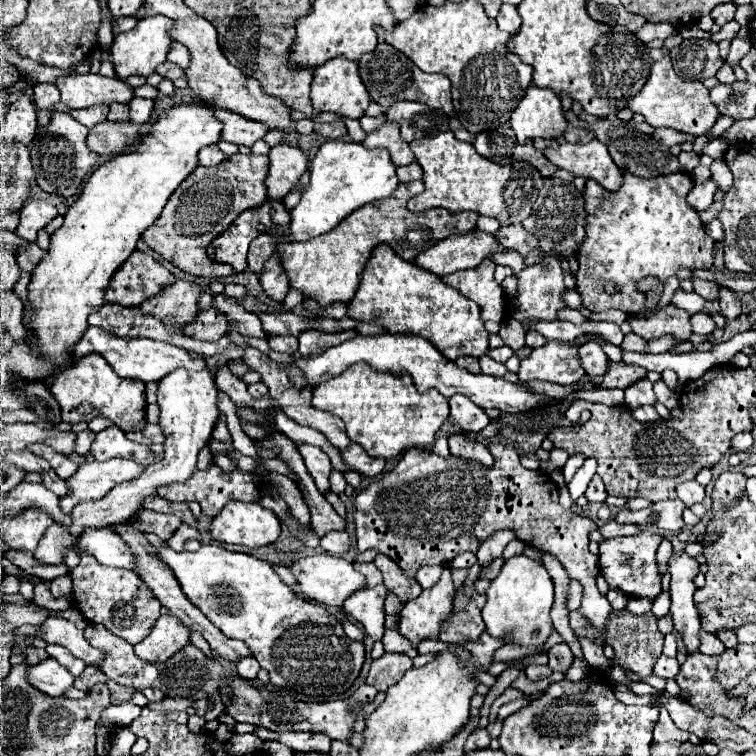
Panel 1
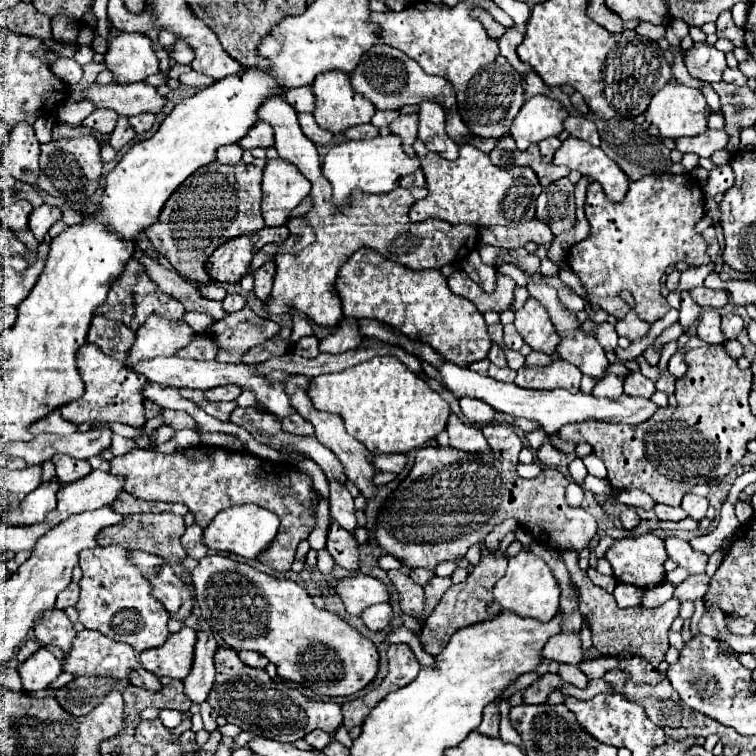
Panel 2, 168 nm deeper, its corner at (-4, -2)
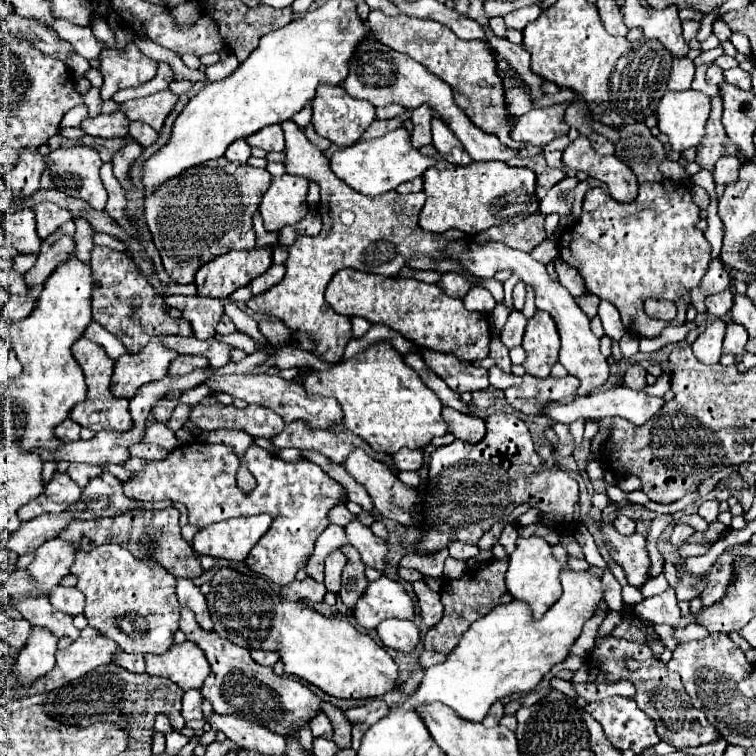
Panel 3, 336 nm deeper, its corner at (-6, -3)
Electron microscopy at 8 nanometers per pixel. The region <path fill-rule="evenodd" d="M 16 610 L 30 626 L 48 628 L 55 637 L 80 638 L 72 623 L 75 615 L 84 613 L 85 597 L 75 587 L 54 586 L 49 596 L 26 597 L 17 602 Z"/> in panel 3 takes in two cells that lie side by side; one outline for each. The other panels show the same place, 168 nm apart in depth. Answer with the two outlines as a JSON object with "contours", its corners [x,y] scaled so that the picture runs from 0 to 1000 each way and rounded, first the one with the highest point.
{"contours":[[[[71,775],[65,784],[65,795],[73,806],[94,816],[111,811],[112,790],[99,776]]],[[[65,788],[30,791],[22,796],[21,807],[40,828],[63,831],[73,843],[95,847],[106,844],[106,833],[95,824],[97,816],[73,806],[65,795]]]]}

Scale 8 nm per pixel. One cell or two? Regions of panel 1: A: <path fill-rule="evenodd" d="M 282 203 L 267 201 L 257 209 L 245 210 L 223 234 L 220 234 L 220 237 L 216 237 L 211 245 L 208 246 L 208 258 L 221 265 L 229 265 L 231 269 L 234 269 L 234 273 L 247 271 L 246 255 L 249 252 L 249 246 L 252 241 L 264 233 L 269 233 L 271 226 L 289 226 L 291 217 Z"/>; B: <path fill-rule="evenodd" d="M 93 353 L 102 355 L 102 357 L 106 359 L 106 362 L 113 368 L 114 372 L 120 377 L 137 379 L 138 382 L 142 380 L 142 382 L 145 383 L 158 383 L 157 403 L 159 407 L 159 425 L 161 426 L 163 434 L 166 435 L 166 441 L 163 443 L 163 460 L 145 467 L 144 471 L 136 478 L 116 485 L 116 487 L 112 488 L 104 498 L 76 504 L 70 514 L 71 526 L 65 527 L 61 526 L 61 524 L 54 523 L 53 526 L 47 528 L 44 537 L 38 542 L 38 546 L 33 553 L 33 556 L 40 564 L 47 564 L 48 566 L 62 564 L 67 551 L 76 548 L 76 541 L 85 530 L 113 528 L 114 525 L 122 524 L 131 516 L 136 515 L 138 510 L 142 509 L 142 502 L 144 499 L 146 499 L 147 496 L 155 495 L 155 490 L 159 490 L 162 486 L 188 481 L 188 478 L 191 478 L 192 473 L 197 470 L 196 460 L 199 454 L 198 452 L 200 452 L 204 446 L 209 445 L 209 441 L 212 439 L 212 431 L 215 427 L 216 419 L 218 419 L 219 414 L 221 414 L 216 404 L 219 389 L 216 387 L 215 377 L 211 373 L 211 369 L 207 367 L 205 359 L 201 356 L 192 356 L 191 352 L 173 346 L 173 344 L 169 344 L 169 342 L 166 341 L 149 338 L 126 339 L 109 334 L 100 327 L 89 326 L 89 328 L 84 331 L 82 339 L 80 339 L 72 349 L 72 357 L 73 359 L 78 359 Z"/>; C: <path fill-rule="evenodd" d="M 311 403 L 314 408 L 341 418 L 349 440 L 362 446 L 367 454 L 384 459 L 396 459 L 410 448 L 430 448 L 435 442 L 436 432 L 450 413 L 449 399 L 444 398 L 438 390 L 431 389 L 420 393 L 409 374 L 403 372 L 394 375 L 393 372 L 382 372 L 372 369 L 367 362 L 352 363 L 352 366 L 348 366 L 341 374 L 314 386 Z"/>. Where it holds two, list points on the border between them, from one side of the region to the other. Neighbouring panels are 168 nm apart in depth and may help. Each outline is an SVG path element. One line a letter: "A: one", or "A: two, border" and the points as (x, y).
A: one
B: two, border (206, 367), (198, 370), (176, 368), (157, 382)
C: one

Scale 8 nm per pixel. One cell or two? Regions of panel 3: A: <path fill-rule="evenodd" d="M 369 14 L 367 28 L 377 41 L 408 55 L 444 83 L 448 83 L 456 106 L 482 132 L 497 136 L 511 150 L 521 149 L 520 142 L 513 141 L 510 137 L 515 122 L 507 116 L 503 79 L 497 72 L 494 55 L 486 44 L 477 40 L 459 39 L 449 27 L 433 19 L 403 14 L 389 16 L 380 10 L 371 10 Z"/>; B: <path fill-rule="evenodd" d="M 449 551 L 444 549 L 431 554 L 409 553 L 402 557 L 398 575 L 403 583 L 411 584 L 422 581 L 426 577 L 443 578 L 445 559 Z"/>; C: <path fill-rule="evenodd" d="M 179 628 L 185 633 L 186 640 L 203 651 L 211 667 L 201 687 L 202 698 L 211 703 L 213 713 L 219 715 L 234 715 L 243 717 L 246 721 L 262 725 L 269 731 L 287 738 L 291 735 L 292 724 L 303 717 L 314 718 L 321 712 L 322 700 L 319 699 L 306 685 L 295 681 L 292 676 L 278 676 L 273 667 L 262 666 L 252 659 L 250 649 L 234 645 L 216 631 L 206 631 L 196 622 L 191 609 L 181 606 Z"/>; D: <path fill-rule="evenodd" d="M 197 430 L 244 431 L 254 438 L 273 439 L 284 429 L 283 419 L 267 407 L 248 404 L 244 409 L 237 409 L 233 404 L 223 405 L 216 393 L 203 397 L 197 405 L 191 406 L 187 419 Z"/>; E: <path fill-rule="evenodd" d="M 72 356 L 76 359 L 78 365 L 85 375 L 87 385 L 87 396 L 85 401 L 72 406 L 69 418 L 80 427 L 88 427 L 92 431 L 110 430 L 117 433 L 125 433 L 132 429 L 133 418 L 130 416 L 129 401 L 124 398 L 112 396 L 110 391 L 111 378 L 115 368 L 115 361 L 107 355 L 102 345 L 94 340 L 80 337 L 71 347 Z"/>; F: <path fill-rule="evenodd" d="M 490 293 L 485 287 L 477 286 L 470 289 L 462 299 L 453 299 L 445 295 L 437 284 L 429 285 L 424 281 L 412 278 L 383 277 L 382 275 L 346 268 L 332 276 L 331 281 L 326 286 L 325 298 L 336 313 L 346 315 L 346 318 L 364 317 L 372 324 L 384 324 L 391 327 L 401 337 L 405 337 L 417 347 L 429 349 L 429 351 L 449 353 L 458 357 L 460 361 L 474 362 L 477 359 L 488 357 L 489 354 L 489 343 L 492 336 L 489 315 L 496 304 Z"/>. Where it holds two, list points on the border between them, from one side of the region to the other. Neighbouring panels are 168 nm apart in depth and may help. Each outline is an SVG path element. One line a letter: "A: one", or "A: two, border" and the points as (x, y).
A: one
B: two, border (399, 567), (404, 566), (415, 569), (424, 577)
C: one
D: one
E: one
F: two, border (462, 299), (462, 303), (467, 308), (478, 310), (488, 317)

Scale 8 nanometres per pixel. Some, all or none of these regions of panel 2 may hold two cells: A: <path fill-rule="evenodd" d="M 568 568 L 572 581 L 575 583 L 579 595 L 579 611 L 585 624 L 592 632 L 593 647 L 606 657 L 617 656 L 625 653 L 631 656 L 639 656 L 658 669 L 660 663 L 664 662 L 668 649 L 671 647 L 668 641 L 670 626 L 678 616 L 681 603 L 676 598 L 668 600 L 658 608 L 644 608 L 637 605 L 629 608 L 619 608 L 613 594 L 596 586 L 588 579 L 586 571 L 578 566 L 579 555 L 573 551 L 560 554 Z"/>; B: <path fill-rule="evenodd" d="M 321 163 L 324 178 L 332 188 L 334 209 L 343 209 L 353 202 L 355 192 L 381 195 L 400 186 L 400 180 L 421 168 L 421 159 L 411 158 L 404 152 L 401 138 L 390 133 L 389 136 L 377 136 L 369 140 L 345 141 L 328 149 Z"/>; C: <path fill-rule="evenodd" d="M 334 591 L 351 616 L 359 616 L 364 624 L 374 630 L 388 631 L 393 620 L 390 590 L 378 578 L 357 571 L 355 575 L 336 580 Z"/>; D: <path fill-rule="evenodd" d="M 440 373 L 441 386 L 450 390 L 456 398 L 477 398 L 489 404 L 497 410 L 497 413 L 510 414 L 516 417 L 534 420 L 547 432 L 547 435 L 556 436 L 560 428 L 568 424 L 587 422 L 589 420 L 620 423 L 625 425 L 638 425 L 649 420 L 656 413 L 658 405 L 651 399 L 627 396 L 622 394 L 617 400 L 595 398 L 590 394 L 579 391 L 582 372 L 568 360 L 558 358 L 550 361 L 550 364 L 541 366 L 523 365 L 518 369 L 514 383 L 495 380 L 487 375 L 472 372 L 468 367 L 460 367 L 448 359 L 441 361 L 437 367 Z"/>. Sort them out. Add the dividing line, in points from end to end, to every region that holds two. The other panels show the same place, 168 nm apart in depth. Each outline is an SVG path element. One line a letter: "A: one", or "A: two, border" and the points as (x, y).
A: one
B: one
C: two, border (388, 603), (373, 603), (367, 606), (359, 616)
D: two, border (514, 383), (521, 387), (535, 389), (562, 388), (568, 392), (578, 392)

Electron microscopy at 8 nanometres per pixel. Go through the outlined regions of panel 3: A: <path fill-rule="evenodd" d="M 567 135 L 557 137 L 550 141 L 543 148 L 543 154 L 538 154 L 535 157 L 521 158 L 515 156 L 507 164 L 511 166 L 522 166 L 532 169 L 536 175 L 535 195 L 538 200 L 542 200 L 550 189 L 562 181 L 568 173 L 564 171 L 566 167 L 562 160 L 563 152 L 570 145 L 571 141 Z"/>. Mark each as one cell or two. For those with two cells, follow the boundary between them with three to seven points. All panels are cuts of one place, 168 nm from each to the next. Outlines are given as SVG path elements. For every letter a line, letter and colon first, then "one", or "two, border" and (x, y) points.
A: two, border (543, 153), (547, 164), (563, 170)

